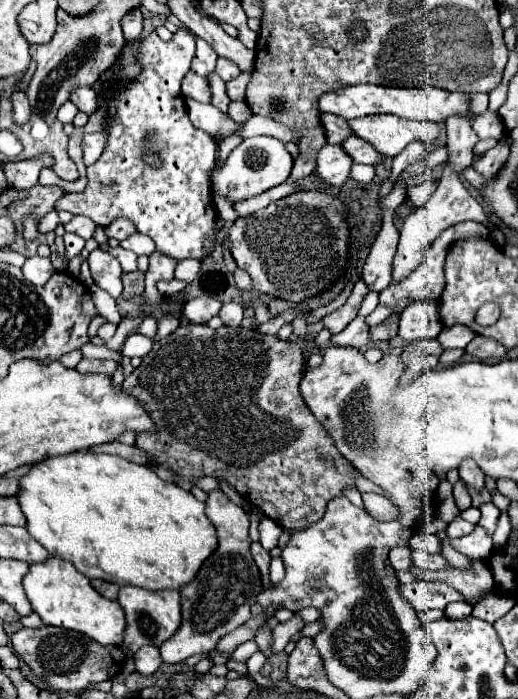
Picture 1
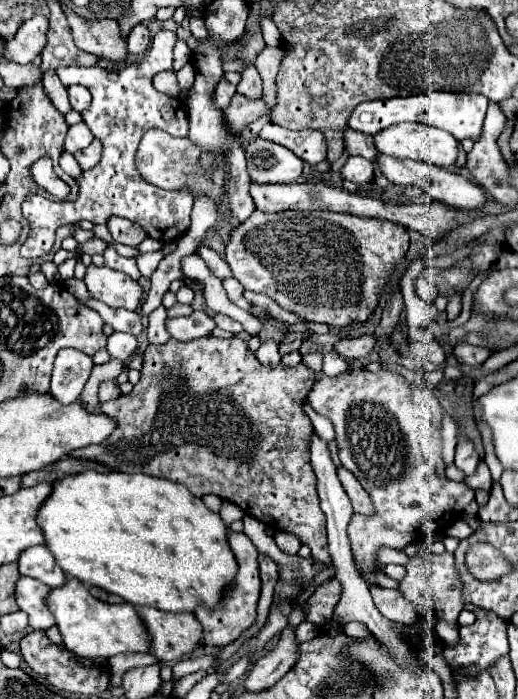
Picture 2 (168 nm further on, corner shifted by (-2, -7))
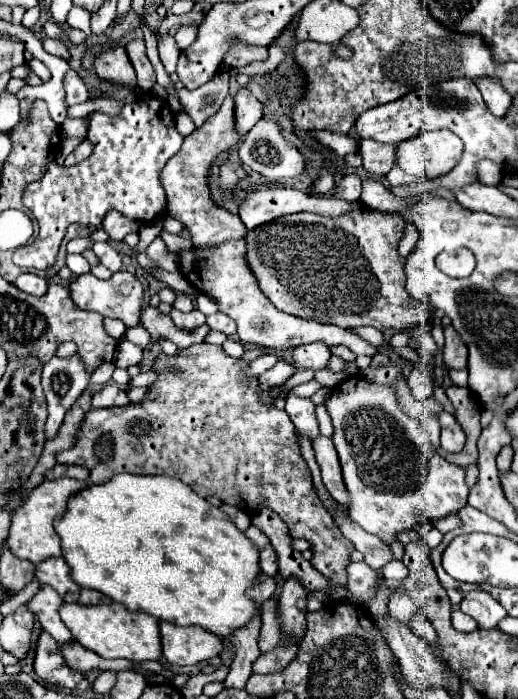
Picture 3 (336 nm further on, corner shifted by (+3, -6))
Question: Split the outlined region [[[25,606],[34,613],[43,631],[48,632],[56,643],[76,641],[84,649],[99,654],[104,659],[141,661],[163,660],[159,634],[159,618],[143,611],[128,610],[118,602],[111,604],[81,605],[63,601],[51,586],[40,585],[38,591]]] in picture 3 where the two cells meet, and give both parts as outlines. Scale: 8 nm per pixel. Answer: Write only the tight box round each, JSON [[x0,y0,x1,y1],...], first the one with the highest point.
[[25,585,73,644],[58,601,163,663]]

